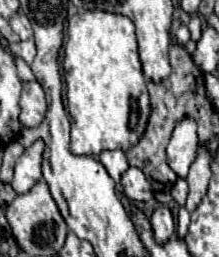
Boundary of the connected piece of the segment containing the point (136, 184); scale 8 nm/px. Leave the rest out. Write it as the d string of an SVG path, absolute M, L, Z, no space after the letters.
M129 167L121 175L121 185L123 185L123 193L133 201L151 201L153 199L151 185L145 179L143 171L137 167Z

